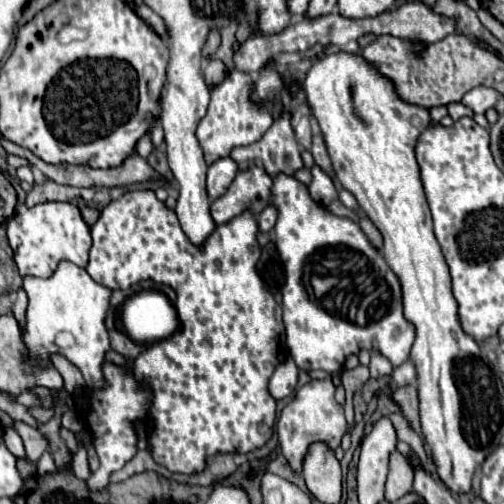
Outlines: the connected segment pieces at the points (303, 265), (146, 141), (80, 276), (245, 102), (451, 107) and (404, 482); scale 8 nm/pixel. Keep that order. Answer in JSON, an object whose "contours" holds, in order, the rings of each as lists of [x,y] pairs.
{"contours":[[[[279,174],[275,180],[273,180],[273,186],[271,186],[271,196],[273,196],[273,204],[277,206],[277,212],[279,212],[279,218],[277,218],[277,224],[273,228],[275,232],[275,246],[279,250],[279,256],[283,260],[283,266],[285,266],[285,312],[283,312],[283,322],[285,322],[285,334],[287,334],[287,346],[289,346],[289,352],[295,360],[295,364],[301,368],[301,370],[325,370],[329,374],[337,374],[343,370],[345,366],[345,360],[347,356],[351,354],[357,354],[359,350],[369,350],[369,352],[379,352],[383,354],[395,368],[401,366],[403,362],[409,360],[409,354],[411,354],[411,346],[413,346],[413,340],[415,340],[415,326],[411,326],[411,322],[407,322],[403,318],[403,300],[401,300],[401,290],[399,290],[399,278],[395,278],[395,272],[387,266],[383,254],[369,242],[369,238],[365,236],[365,232],[361,230],[361,226],[357,222],[353,222],[351,218],[339,218],[335,214],[331,214],[325,206],[319,206],[311,196],[309,196],[309,190],[307,186],[303,186],[299,180],[295,180],[293,176],[285,176],[285,174]]],[[[147,132],[143,138],[139,138],[139,142],[137,142],[137,154],[141,156],[141,158],[147,158],[151,152],[153,152],[153,142],[151,142],[151,132]]],[[[61,262],[51,278],[25,278],[23,288],[29,296],[27,328],[23,332],[29,356],[39,358],[41,364],[51,364],[49,354],[59,352],[83,372],[91,390],[103,388],[103,362],[109,350],[105,312],[109,308],[111,290],[97,284],[85,268],[71,262]]],[[[231,70],[231,72],[227,72],[227,78],[211,90],[209,110],[197,128],[197,138],[205,152],[205,162],[209,166],[219,158],[229,156],[229,152],[235,146],[249,146],[249,144],[257,142],[271,128],[273,118],[271,118],[269,110],[265,106],[259,108],[249,100],[251,88],[253,88],[253,80],[249,74]]],[[[461,102],[451,103],[447,106],[447,109],[449,116],[453,119],[453,121],[457,121],[465,116],[473,116],[472,110],[461,104]]],[[[395,450],[391,452],[389,458],[389,474],[387,474],[387,482],[385,482],[385,500],[387,502],[395,502],[401,496],[405,496],[413,486],[413,468],[411,464],[405,460],[405,456]]]]}

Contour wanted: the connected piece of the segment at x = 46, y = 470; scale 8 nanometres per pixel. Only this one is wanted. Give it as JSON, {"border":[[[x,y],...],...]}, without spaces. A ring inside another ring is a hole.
{"border":[[[45,452],[41,458],[39,458],[39,464],[37,464],[37,474],[53,474],[57,468],[53,464],[53,456],[51,452]]]}

